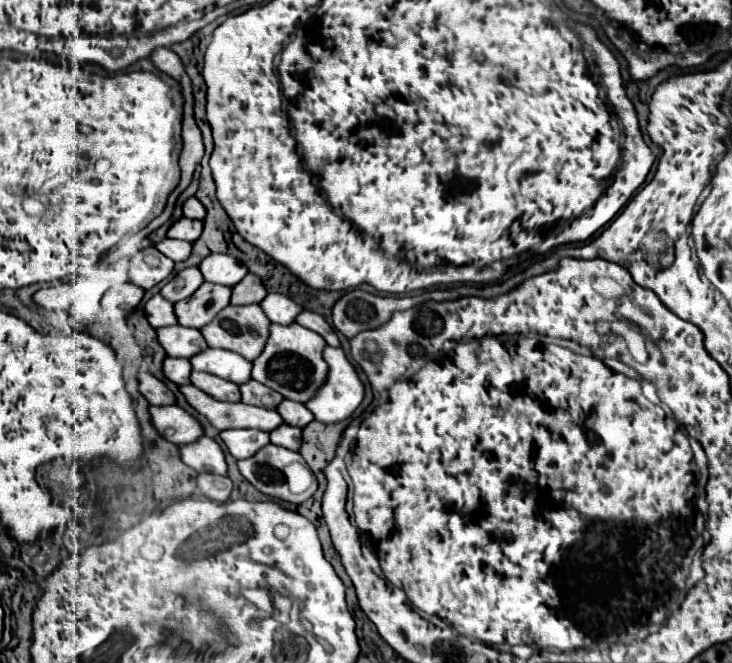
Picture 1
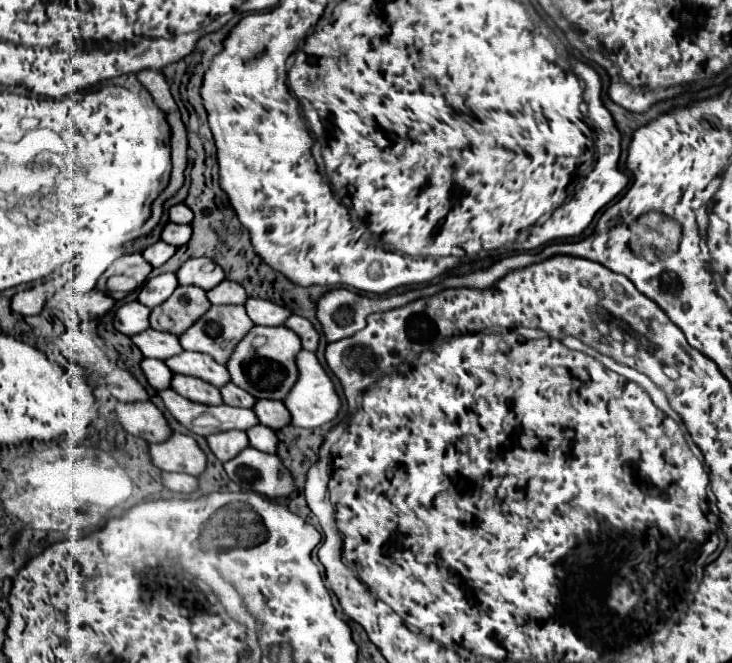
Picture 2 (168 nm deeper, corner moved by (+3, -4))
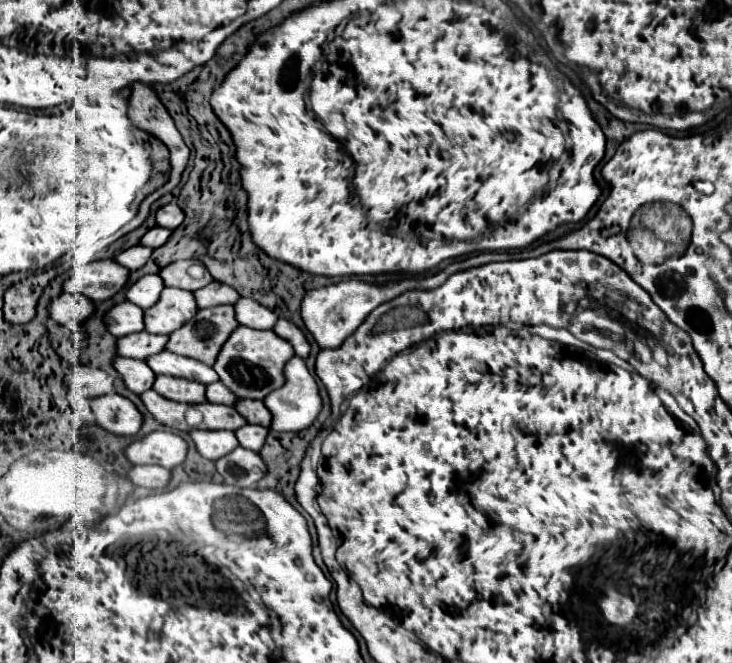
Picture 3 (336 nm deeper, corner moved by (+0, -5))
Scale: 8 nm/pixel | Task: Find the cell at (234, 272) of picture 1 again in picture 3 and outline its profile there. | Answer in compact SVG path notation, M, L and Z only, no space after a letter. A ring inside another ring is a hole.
M186 259L186 261L176 261L176 263L170 263L166 265L158 275L164 279L164 285L166 287L178 287L178 289L188 289L188 291L196 291L196 289L202 289L206 287L208 283L212 283L212 275L210 271L204 269L202 277L196 279L194 273L190 273L190 269L194 267L194 263L200 263L196 259Z

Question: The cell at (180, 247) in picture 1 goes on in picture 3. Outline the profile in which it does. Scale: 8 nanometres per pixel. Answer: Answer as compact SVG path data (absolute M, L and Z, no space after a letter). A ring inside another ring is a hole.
M138 245L138 247L130 247L130 249L122 251L122 253L116 255L114 259L116 259L120 265L128 267L130 271L136 271L136 269L140 269L140 267L146 265L146 261L150 259L152 251L154 251L154 249L150 249L150 247L142 247L142 245Z

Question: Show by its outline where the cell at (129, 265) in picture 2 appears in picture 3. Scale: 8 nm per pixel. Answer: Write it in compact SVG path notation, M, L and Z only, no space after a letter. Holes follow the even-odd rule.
M114 259L94 261L82 273L72 275L66 281L64 289L68 293L82 293L92 301L106 301L116 291L124 289L128 275L130 275L130 269L120 267L120 263L116 263Z

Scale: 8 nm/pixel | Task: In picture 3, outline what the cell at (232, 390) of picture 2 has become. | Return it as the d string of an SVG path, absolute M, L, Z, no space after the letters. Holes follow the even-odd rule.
M220 381L206 387L206 397L210 403L220 403L220 405L234 405L238 401L238 397L234 393L230 393L228 387Z

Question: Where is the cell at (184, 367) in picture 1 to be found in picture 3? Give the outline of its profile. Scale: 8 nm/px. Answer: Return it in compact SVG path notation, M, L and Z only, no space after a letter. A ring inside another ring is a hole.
M116 357L114 359L114 369L122 375L126 387L134 393L144 393L152 389L156 373L140 359L128 359L128 357Z

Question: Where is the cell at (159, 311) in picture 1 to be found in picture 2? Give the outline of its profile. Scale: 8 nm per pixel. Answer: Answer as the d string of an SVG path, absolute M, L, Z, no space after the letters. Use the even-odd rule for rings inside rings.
M137 300L133 302L127 302L123 304L117 312L115 312L115 318L113 318L113 324L115 328L125 334L125 336L133 336L133 334L139 334L143 330L149 328L149 308L139 304Z

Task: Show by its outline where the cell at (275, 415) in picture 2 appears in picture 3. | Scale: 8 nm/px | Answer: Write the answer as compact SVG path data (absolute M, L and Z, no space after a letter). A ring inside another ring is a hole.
M238 399L236 411L238 411L242 417L246 417L248 423L262 425L262 427L270 427L270 423L272 423L272 415L270 415L270 411L266 411L266 405L264 405L262 401Z

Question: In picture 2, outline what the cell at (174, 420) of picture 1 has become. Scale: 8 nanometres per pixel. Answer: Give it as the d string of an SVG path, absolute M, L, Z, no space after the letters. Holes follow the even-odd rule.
M149 400L143 402L125 402L115 408L117 422L131 436L139 436L149 444L163 442L171 436L171 428L163 416L163 412Z

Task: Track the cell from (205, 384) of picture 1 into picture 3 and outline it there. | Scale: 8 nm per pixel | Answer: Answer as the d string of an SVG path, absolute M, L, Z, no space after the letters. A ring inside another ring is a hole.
M158 375L154 383L154 391L158 391L160 395L166 395L166 399L180 401L180 403L186 403L186 401L206 403L206 387L198 381Z

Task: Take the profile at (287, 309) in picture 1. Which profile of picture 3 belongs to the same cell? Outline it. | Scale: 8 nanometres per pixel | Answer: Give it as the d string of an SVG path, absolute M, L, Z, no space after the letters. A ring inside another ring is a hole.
M238 299L234 309L240 325L246 325L252 329L272 329L274 323L278 321L278 315L272 309L260 305L254 299Z

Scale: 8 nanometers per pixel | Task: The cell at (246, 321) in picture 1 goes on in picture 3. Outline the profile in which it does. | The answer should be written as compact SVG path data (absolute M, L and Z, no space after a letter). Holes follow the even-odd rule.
M218 305L200 309L186 325L170 335L168 351L198 359L206 365L214 365L218 351L240 323L234 319L232 305Z

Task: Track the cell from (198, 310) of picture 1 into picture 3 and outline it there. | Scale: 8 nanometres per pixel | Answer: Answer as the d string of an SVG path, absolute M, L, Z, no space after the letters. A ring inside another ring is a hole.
M164 289L158 303L144 311L144 325L148 333L170 335L198 313L194 293L182 289Z

